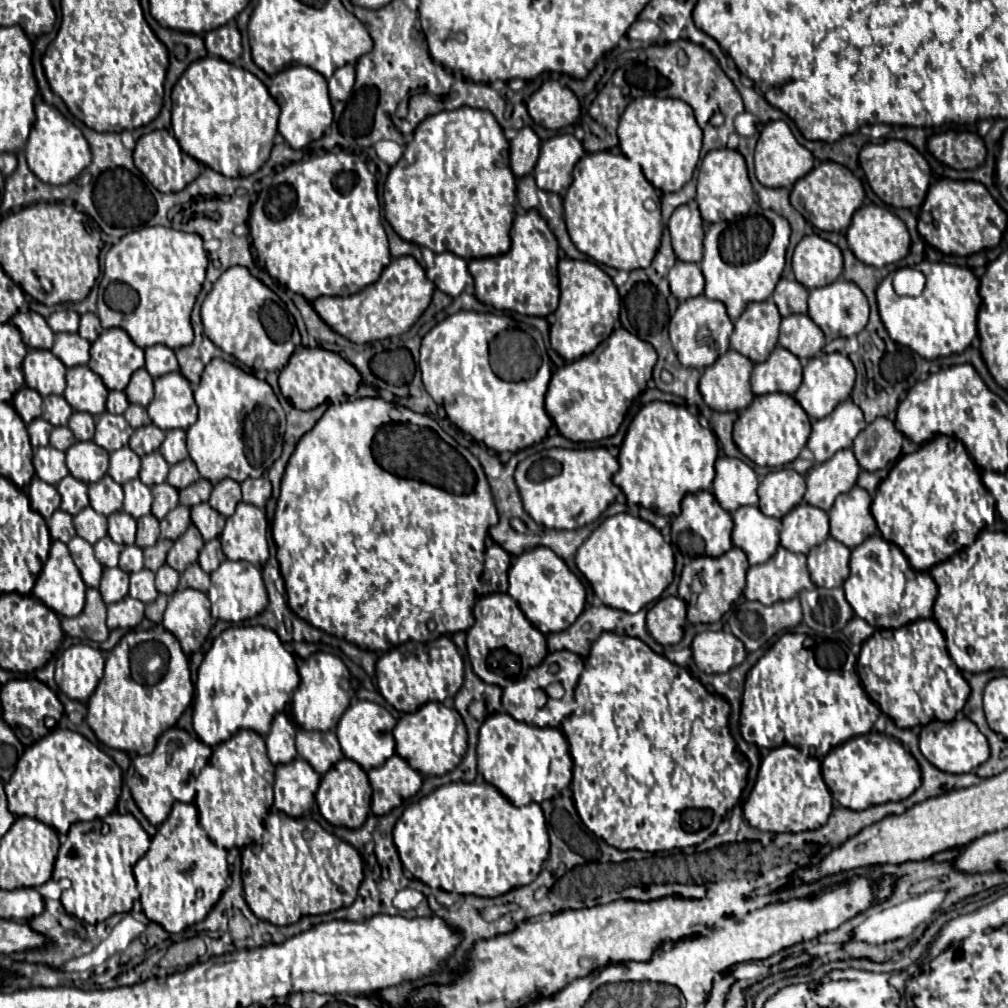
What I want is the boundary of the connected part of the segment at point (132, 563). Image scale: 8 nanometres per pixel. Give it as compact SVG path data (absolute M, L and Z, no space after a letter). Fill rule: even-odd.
M124 546L120 552L120 564L124 572L138 572L144 568L142 564L142 548L138 546Z

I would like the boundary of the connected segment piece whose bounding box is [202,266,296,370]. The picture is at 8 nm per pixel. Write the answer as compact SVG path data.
M230 266L214 282L202 304L202 324L206 336L220 346L224 352L236 356L240 362L254 370L282 370L292 352L296 349L294 342L274 342L260 324L258 310L264 300L274 300L274 292L266 288L258 278L254 278L244 266Z

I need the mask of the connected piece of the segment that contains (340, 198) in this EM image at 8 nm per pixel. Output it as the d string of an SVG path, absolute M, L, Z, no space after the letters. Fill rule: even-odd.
M288 144L274 146L272 158L258 174L256 200L250 206L248 226L252 246L258 260L264 262L266 272L308 302L318 296L350 296L376 282L392 260L388 238L382 228L374 176L366 162L344 150L318 154L318 150L304 148L294 154Z

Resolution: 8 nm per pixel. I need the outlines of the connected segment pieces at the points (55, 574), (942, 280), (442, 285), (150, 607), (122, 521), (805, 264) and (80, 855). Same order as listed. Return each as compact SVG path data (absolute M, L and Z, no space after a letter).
M54 540L50 558L32 588L32 596L60 616L76 616L84 608L84 594L86 584L72 562L68 546Z
M920 262L918 270L926 276L924 292L918 298L898 296L892 288L892 276L886 276L876 288L880 318L896 344L908 346L922 358L932 360L940 356L964 352L976 336L976 312L982 302L978 294L978 278L970 268L946 262Z
M442 252L436 254L434 266L426 270L428 278L440 288L442 292L450 294L456 298L464 288L470 284L470 272L468 272L468 262L452 252Z
M160 594L154 602L146 604L146 618L152 620L152 622L162 622L162 614L164 614L164 608L166 608L166 596Z
M124 510L108 516L108 536L116 544L134 544L136 538L136 520Z
M818 234L804 236L792 256L796 280L806 288L818 288L834 282L842 274L842 266L840 248Z
M112 812L112 814L108 814L108 816L100 818L100 820L76 822L76 824L70 826L66 841L60 846L60 852L58 852L58 858L56 858L56 864L54 864L54 874L52 874L54 880L68 878L72 882L72 886L62 892L62 906L64 906L64 910L68 914L72 914L72 916L76 916L76 918L80 918L80 920L84 920L88 924L96 924L96 922L102 922L102 920L110 918L112 914L130 912L135 900L139 900L142 905L142 900L140 900L142 890L146 890L146 886L150 882L150 864L146 860L146 854L142 858L138 858L138 862L134 866L126 864L124 858L122 858L120 840L150 840L150 844L148 844L148 850L150 850L154 836L148 836L144 828L128 830L128 824L138 824L138 820L132 814Z

